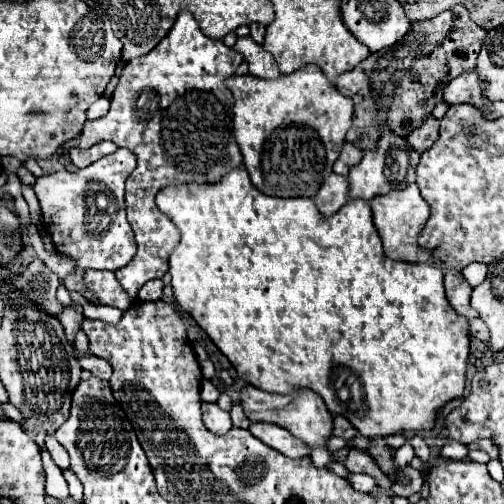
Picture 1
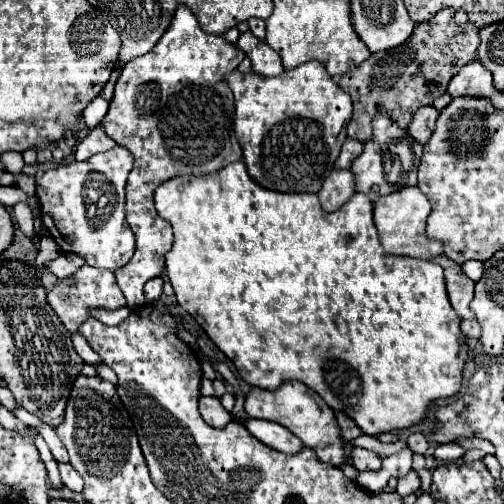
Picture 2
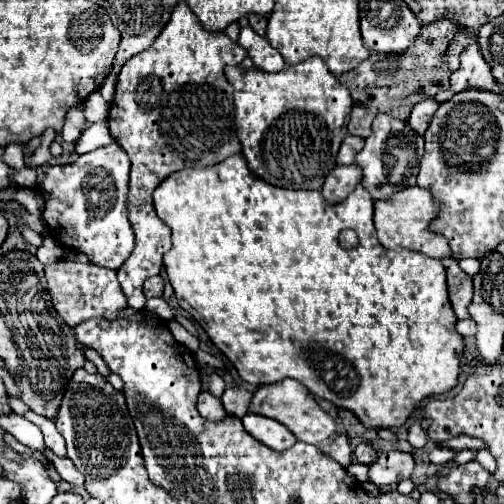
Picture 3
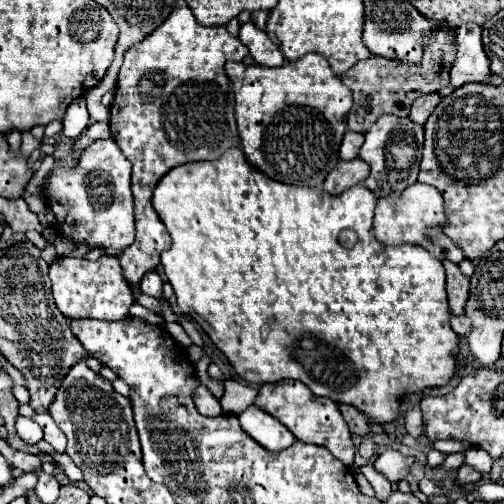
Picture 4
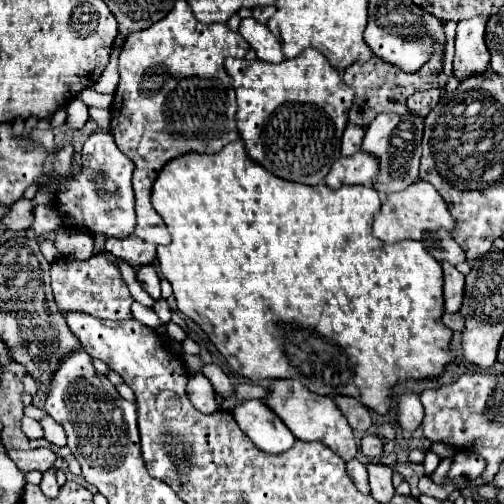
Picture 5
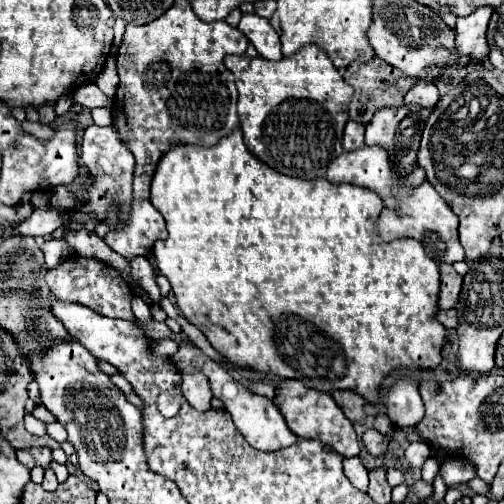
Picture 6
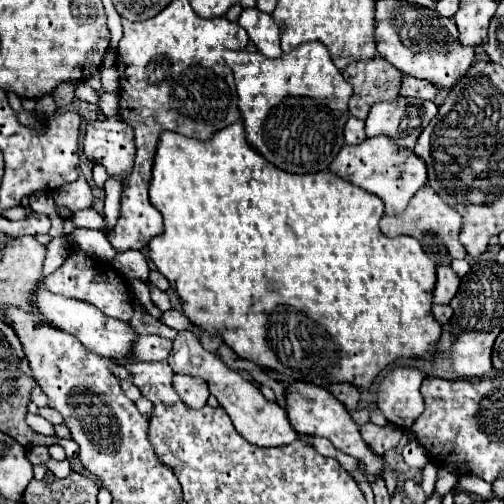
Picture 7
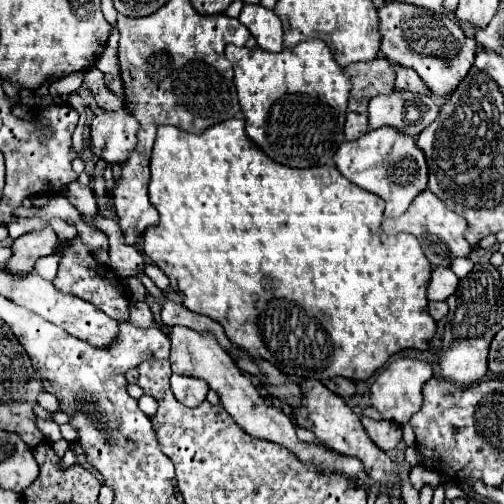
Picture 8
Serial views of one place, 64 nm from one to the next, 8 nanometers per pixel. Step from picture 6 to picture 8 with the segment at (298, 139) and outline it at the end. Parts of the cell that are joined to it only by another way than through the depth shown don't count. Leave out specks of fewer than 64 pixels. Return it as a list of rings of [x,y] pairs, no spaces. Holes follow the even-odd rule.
[[[306,40],[296,44],[294,48],[284,48],[282,52],[268,52],[262,48],[228,44],[224,52],[234,66],[234,84],[246,120],[246,134],[250,136],[250,140],[256,146],[260,146],[272,160],[292,168],[330,164],[336,148],[344,142],[350,80],[342,74],[342,68],[336,64],[326,42]]]

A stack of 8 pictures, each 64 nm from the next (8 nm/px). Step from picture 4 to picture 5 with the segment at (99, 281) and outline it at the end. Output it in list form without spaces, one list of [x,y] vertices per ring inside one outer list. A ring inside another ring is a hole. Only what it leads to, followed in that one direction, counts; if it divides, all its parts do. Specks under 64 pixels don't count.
[[[98,254],[88,260],[60,258],[52,264],[50,278],[52,278],[54,298],[60,310],[66,310],[66,312],[80,310],[104,320],[132,318],[130,304],[134,302],[134,298],[130,296],[128,286],[124,284],[116,266],[116,258],[112,254]]]

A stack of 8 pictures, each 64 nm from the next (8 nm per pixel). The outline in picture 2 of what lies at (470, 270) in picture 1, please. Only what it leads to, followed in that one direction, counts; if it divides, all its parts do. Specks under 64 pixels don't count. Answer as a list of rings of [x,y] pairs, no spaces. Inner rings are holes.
[[[468,260],[468,262],[462,264],[462,270],[464,270],[464,274],[468,274],[472,280],[478,280],[480,274],[482,274],[482,262]]]

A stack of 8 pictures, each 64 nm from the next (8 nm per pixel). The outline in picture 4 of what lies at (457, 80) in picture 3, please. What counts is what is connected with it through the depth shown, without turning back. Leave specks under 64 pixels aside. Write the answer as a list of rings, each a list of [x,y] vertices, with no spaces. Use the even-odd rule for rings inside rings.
[[[466,22],[456,28],[458,52],[450,70],[450,82],[460,88],[468,82],[490,82],[490,58],[482,46],[482,26]]]

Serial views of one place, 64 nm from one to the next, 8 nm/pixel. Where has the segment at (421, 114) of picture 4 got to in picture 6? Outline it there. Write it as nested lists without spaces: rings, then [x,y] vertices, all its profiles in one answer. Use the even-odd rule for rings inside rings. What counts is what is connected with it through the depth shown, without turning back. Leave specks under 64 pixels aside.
[[[418,80],[404,96],[404,102],[416,102],[420,106],[436,106],[440,94],[438,94],[438,88],[436,84],[428,82],[428,80]]]

